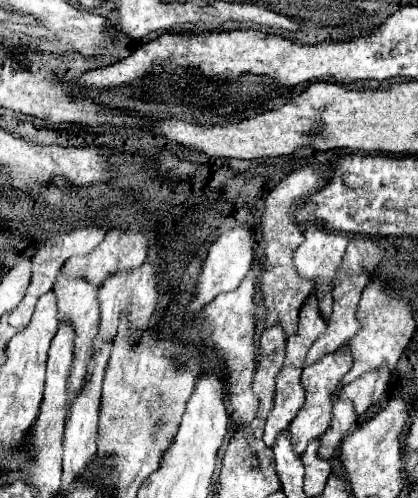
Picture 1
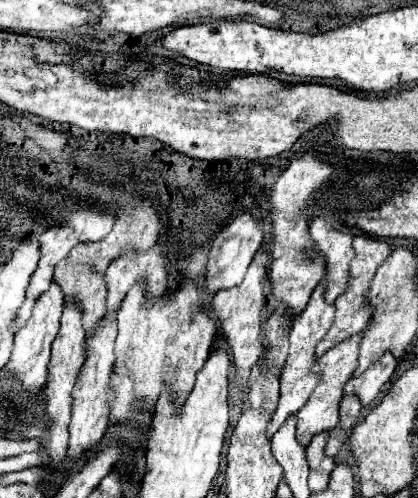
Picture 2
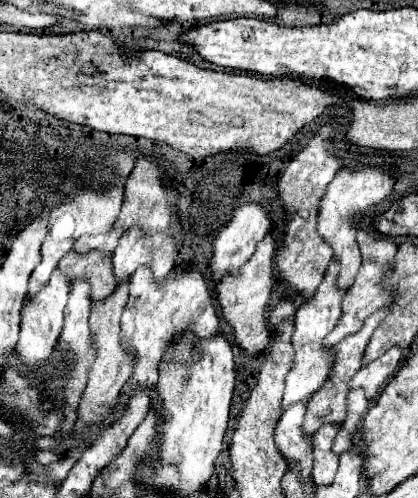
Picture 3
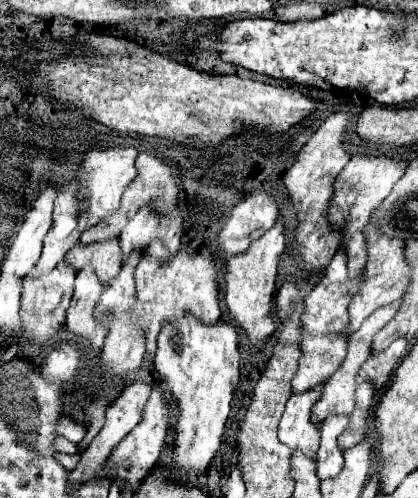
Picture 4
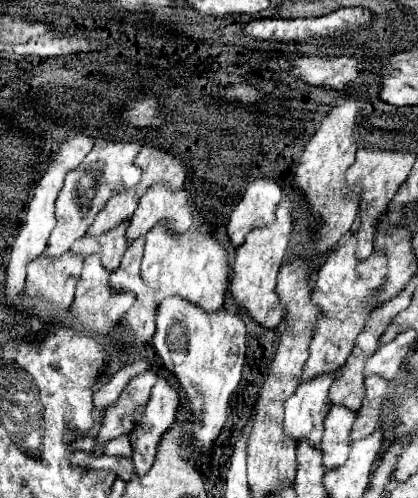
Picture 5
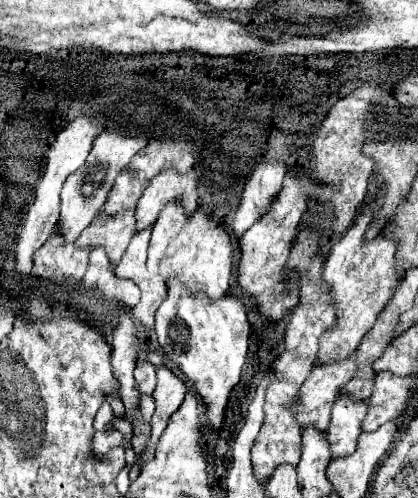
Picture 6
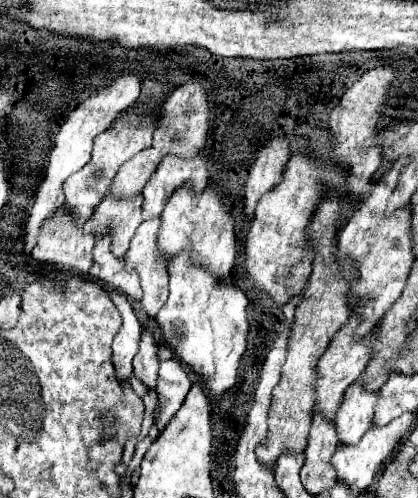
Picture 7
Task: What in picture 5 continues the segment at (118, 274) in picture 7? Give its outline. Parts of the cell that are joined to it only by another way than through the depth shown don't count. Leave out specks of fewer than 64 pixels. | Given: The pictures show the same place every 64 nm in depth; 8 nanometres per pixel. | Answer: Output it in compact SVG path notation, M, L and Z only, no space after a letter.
M90 254L84 260L84 270L80 274L80 282L76 286L76 298L72 306L72 318L78 322L78 326L90 334L104 334L110 330L110 326L122 318L124 312L136 302L136 296L130 290L114 290L110 286L108 270L104 268L100 254Z

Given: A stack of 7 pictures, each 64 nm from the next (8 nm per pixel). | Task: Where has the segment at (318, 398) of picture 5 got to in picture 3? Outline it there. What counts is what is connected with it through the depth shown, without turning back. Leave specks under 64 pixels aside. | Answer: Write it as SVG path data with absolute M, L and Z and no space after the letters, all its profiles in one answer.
M300 400L292 404L276 426L276 446L284 452L288 464L302 466L302 478L308 478L312 470L312 436L306 436L302 430L302 422L306 416L308 400Z

